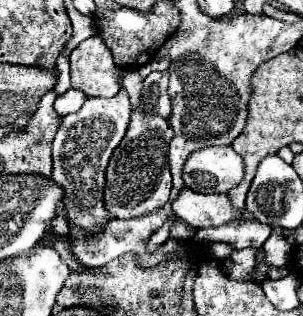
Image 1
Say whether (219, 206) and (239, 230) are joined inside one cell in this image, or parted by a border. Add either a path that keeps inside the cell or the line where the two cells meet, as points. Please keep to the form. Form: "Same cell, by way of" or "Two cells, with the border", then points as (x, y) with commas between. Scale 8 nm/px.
Two cells, with the border (195, 231), (199, 229), (219, 227), (219, 225), (231, 222), (232, 220), (243, 220), (252, 218)

